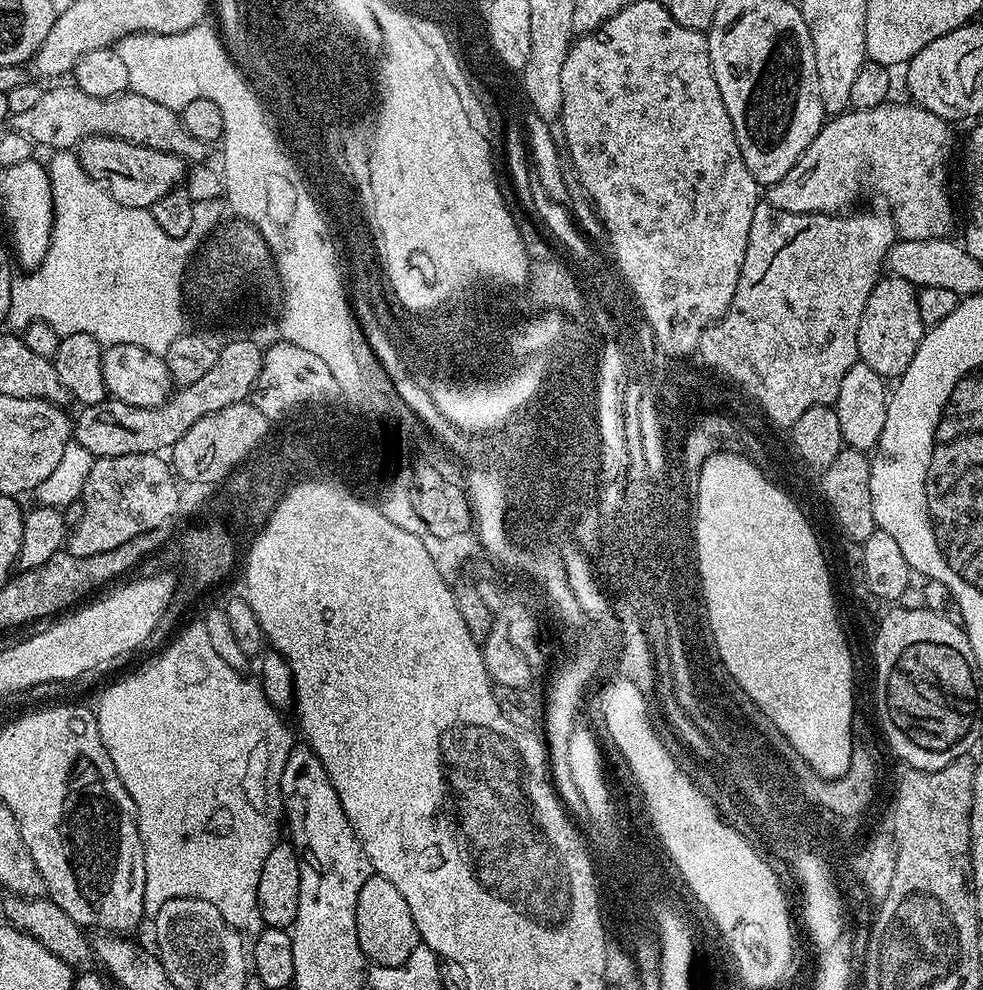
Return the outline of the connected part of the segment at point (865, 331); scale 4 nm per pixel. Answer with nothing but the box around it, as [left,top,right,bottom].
[858,274,926,380]

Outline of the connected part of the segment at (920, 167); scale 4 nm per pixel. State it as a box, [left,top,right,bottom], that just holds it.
[766,102,953,240]

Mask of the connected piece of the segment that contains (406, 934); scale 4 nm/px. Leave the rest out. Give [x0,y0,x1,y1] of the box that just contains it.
[355,873,421,968]

